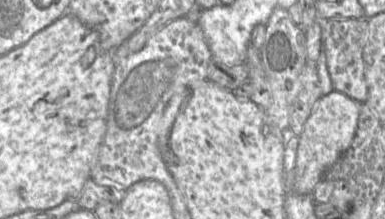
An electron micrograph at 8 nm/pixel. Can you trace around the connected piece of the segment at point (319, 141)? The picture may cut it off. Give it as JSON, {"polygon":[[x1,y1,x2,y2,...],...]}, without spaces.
{"polygon":[[333,90,316,102,299,136,294,167,293,190,301,195,312,195,326,171,349,148,354,138,361,103]]}

